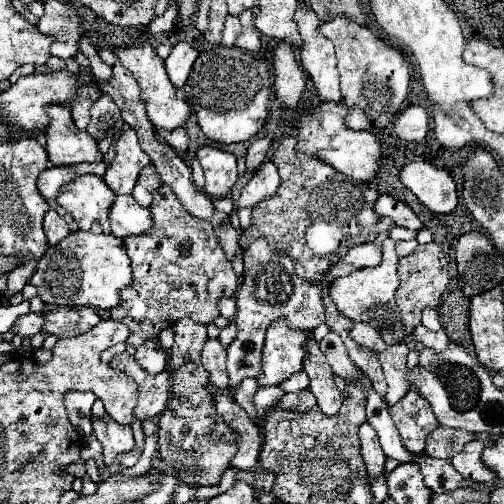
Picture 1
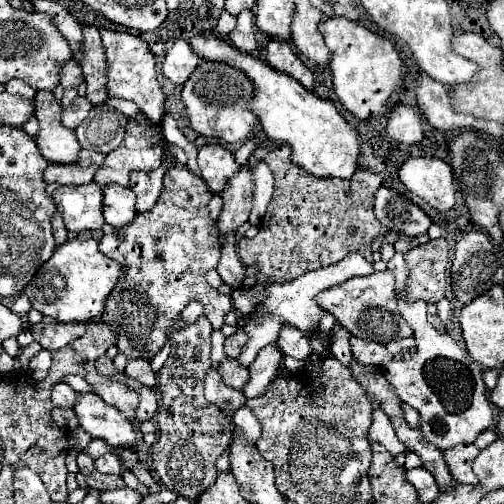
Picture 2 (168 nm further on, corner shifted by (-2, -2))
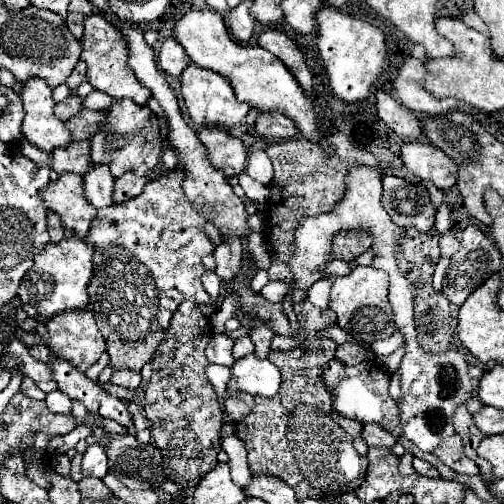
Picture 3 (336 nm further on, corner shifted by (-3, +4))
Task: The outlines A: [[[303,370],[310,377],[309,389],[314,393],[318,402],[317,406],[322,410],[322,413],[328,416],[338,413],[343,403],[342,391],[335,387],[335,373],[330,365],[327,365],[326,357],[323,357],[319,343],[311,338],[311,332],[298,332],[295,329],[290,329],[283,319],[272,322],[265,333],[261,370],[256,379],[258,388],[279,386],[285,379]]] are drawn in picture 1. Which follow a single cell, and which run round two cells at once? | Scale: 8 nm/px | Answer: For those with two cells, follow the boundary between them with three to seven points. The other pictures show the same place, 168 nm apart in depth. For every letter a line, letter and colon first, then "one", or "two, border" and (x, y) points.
A: two, border (311, 338), (303, 344), (305, 351), (301, 363), (303, 369)

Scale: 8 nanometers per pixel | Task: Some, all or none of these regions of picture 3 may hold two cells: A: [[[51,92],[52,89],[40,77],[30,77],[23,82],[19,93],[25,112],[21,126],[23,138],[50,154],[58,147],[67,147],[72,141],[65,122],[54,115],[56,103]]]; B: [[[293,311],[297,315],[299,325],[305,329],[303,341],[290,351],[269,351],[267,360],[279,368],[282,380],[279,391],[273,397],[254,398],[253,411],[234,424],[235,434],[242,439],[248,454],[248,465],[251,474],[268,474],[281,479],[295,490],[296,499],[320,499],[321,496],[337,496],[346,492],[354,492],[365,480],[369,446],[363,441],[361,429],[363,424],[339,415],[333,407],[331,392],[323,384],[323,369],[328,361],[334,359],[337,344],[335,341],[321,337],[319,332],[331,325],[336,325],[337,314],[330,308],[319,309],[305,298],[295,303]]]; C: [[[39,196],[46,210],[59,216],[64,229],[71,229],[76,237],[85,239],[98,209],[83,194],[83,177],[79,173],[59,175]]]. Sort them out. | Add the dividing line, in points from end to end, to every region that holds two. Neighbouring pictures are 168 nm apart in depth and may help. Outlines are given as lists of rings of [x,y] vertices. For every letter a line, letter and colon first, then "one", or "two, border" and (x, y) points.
A: one
B: one
C: one

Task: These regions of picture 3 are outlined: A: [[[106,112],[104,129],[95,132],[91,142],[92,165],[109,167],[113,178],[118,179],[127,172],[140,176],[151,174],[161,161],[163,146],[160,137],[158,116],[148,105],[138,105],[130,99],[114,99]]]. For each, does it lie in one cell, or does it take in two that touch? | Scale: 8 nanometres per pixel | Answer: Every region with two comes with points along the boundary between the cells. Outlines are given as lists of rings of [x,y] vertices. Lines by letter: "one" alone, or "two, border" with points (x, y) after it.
A: one

